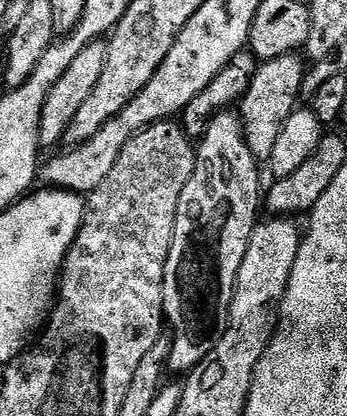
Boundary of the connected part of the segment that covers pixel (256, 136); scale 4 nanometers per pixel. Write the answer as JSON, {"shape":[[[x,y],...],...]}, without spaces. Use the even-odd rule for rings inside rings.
{"shape":[[[300,56],[276,57],[260,64],[243,100],[239,105],[239,116],[245,122],[245,138],[247,147],[251,147],[253,156],[268,159],[271,151],[275,151],[275,143],[279,143],[279,131],[283,131],[283,123],[298,108],[301,89],[305,85],[307,65],[300,61]]]}

